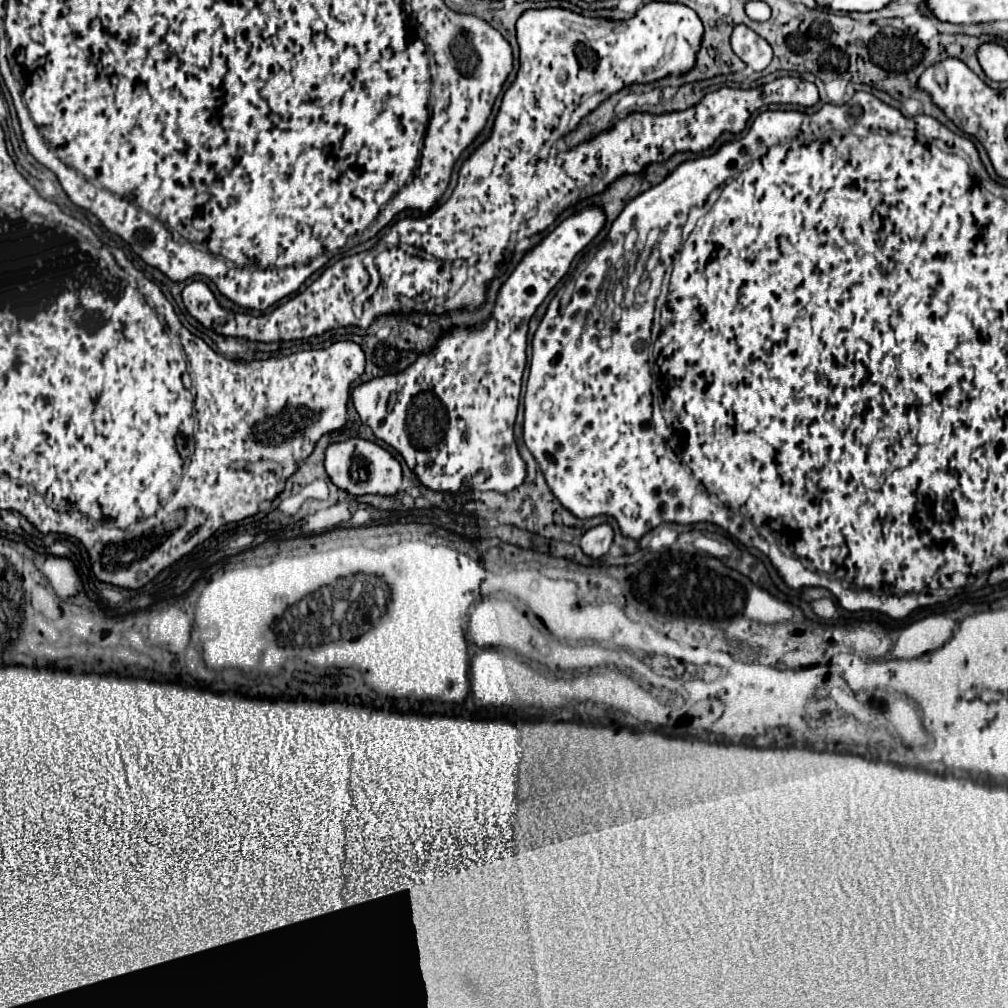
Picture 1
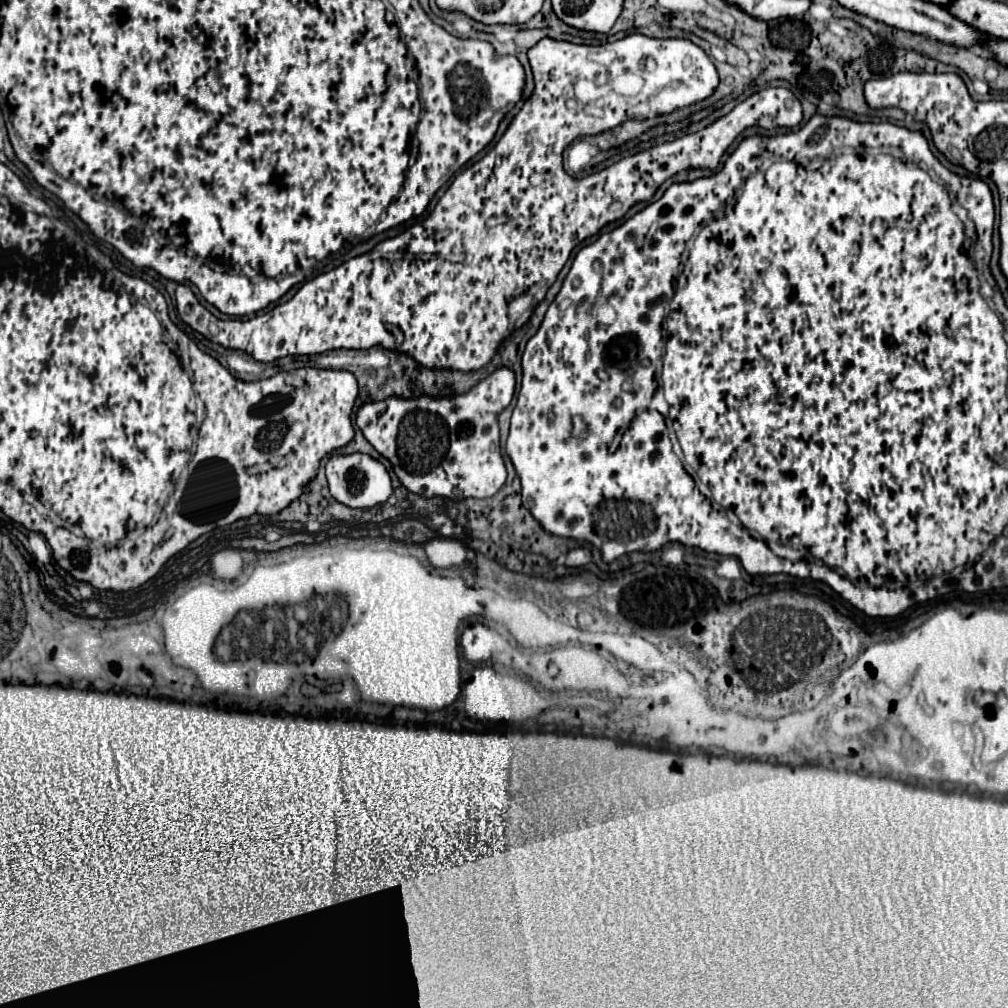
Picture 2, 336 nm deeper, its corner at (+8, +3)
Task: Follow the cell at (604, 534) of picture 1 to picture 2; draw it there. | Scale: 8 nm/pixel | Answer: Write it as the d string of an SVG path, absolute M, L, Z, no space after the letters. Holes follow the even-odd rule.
M577 547L573 551L567 553L567 559L565 559L565 567L583 567L591 561L591 551L585 549L585 547Z

